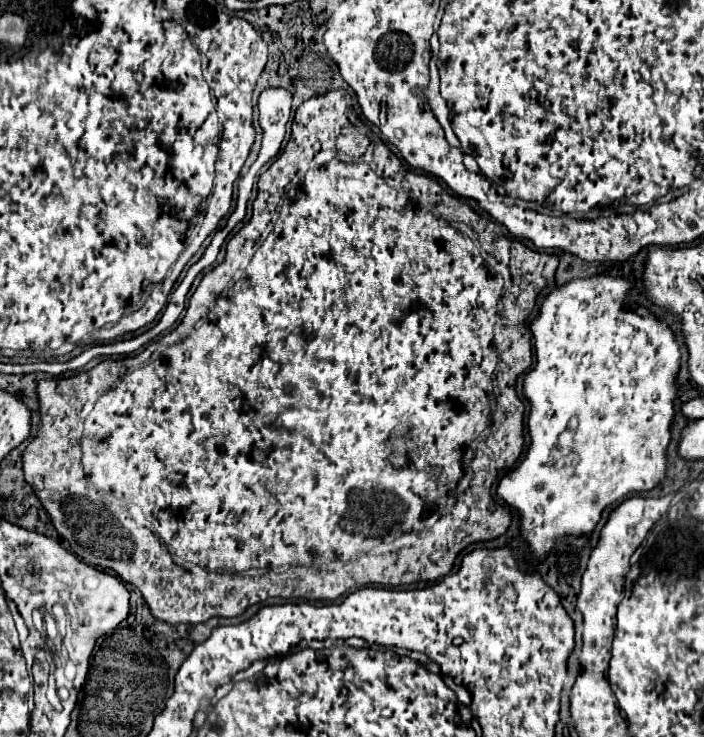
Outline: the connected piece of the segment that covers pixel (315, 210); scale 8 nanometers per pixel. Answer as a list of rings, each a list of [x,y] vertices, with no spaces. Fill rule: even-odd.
[[[336,89],[336,91],[330,91],[330,93],[326,93],[326,95],[320,95],[320,97],[312,97],[312,99],[308,99],[308,101],[304,101],[304,103],[302,103],[302,105],[300,105],[300,107],[298,107],[298,113],[296,113],[296,119],[294,119],[294,127],[292,127],[292,135],[290,135],[290,141],[288,141],[288,143],[286,143],[286,147],[284,147],[284,151],[282,151],[282,153],[280,153],[280,155],[278,155],[278,158],[277,158],[277,159],[276,159],[276,161],[274,161],[274,163],[272,163],[272,165],[270,165],[270,167],[268,167],[268,169],[266,169],[266,173],[262,173],[262,175],[260,175],[260,181],[258,181],[258,197],[256,197],[256,201],[254,201],[254,215],[252,215],[252,219],[250,219],[250,221],[248,221],[248,225],[244,225],[244,227],[242,227],[242,229],[240,229],[240,231],[238,231],[238,233],[236,233],[236,235],[234,235],[234,237],[232,237],[232,239],[230,239],[230,241],[228,241],[228,247],[226,247],[226,251],[228,251],[228,253],[226,253],[226,257],[224,257],[224,261],[222,261],[222,263],[220,263],[220,265],[218,265],[218,267],[214,267],[214,269],[212,269],[212,271],[208,271],[208,273],[206,273],[206,275],[204,275],[204,277],[202,277],[202,281],[200,281],[200,285],[198,285],[198,289],[196,289],[196,291],[194,291],[194,295],[192,295],[192,297],[190,297],[190,305],[188,305],[188,309],[186,309],[186,315],[184,315],[184,319],[182,319],[182,321],[180,321],[180,323],[178,323],[178,327],[176,327],[176,329],[172,329],[172,331],[170,331],[170,333],[166,333],[166,335],[164,335],[164,337],[160,337],[160,339],[158,339],[158,341],[154,341],[154,343],[150,343],[150,345],[148,345],[148,347],[146,347],[146,349],[144,349],[144,351],[142,351],[142,353],[138,353],[138,355],[134,355],[134,357],[126,357],[126,359],[108,359],[108,361],[102,361],[102,363],[98,363],[98,365],[96,365],[96,367],[92,367],[92,369],[90,369],[90,371],[84,371],[84,373],[78,373],[78,375],[74,375],[74,377],[66,377],[66,379],[46,379],[46,381],[40,381],[40,383],[38,383],[38,401],[40,401],[40,413],[42,413],[42,419],[40,419],[40,431],[38,431],[38,433],[36,433],[36,437],[34,437],[34,439],[32,439],[32,441],[30,441],[30,447],[26,447],[26,453],[24,453],[24,475],[26,475],[26,483],[30,483],[30,487],[32,487],[32,489],[34,489],[34,493],[36,493],[36,497],[38,497],[38,499],[40,499],[40,501],[42,501],[42,505],[44,505],[44,509],[46,509],[46,511],[48,511],[48,513],[50,513],[50,517],[52,517],[52,523],[54,523],[54,527],[56,527],[56,531],[58,531],[58,533],[60,533],[60,537],[62,537],[62,539],[64,539],[64,541],[68,541],[68,543],[70,543],[70,549],[72,549],[72,551],[74,551],[74,555],[78,555],[78,557],[80,557],[80,559],[82,559],[82,561],[84,561],[84,563],[88,563],[88,565],[94,565],[94,567],[104,567],[104,569],[112,569],[112,571],[114,571],[114,573],[118,573],[118,575],[120,575],[120,577],[122,577],[122,579],[124,579],[124,581],[126,581],[126,583],[132,583],[132,585],[134,585],[134,587],[136,587],[136,589],[138,589],[138,591],[140,591],[140,593],[142,593],[142,597],[144,597],[144,601],[146,601],[146,605],[148,605],[148,607],[150,607],[150,611],[152,611],[152,615],[154,615],[154,617],[156,617],[156,619],[160,619],[160,621],[166,621],[166,623],[172,623],[172,625],[180,625],[180,623],[186,623],[186,625],[198,625],[198,623],[202,623],[202,621],[208,621],[208,619],[210,619],[210,617],[236,617],[236,615],[242,615],[242,613],[244,613],[244,611],[246,611],[246,607],[250,607],[250,605],[254,605],[254,603],[260,603],[260,601],[266,601],[266,599],[268,599],[268,597],[282,597],[282,599],[286,599],[286,601],[334,601],[334,599],[338,599],[338,597],[340,597],[340,595],[344,595],[344,593],[346,593],[346,591],[350,591],[350,589],[352,589],[352,587],[364,587],[364,586],[367,586],[367,585],[372,585],[372,583],[376,583],[376,585],[382,585],[382,586],[390,586],[390,587],[396,587],[396,586],[401,586],[401,585],[410,585],[410,584],[414,584],[414,583],[422,583],[422,581],[426,581],[426,583],[428,583],[428,581],[430,581],[430,583],[432,583],[432,581],[436,581],[436,579],[440,579],[440,577],[444,577],[444,575],[448,575],[448,573],[450,573],[450,571],[452,571],[452,567],[454,567],[454,561],[456,561],[456,555],[458,555],[458,553],[460,553],[460,551],[462,551],[462,549],[464,549],[464,547],[468,547],[468,545],[470,545],[470,543],[478,543],[478,541],[486,541],[486,539],[494,539],[494,537],[500,537],[500,535],[504,535],[504,533],[506,533],[506,531],[508,531],[508,527],[510,527],[510,525],[512,525],[512,513],[510,513],[510,511],[508,511],[508,507],[504,507],[504,505],[500,505],[500,503],[498,503],[498,501],[496,501],[496,499],[492,499],[492,497],[490,497],[490,489],[492,489],[492,485],[494,485],[494,481],[496,481],[496,477],[498,477],[498,473],[500,473],[500,471],[504,471],[504,469],[512,469],[512,465],[514,465],[514,463],[516,463],[516,461],[518,461],[518,457],[520,457],[520,455],[522,455],[522,449],[524,449],[524,403],[522,403],[522,401],[520,401],[520,397],[518,397],[518,395],[516,395],[516,389],[514,389],[514,387],[516,387],[516,379],[518,379],[518,377],[520,377],[520,375],[522,375],[522,373],[526,373],[526,367],[530,367],[530,365],[532,365],[532,347],[530,347],[530,327],[528,327],[528,317],[530,317],[530,315],[532,315],[532,311],[534,311],[534,309],[536,309],[536,297],[538,297],[538,291],[536,291],[536,289],[544,289],[544,287],[546,287],[546,285],[550,285],[550,283],[552,283],[552,281],[554,281],[554,279],[544,279],[544,275],[556,275],[556,269],[558,269],[558,257],[554,257],[554,255],[548,255],[548,253],[540,253],[540,251],[534,251],[534,249],[528,249],[528,247],[526,247],[526,245],[524,245],[524,243],[520,243],[520,241],[516,241],[516,239],[508,239],[508,237],[504,237],[504,235],[502,235],[502,227],[500,227],[500,225],[498,225],[498,223],[494,223],[494,221],[492,221],[492,219],[488,219],[488,217],[486,217],[486,215],[482,215],[482,213],[478,213],[478,211],[474,211],[474,209],[472,209],[472,207],[470,207],[470,205],[468,205],[468,203],[466,203],[466,201],[464,201],[464,200],[462,200],[462,199],[460,199],[460,198],[459,198],[459,197],[458,197],[458,199],[456,199],[456,195],[448,195],[448,192],[447,192],[447,191],[446,191],[446,189],[445,189],[445,188],[444,188],[444,187],[442,187],[442,185],[440,185],[440,183],[438,183],[438,182],[437,182],[437,181],[436,181],[436,180],[435,180],[435,179],[434,179],[434,178],[432,178],[432,177],[430,177],[430,176],[428,176],[428,175],[422,175],[422,174],[421,174],[421,175],[416,175],[416,173],[412,173],[412,171],[408,171],[408,169],[406,169],[406,167],[404,167],[404,165],[402,165],[402,161],[400,161],[400,159],[398,159],[398,157],[396,157],[396,155],[394,155],[394,153],[392,153],[392,151],[390,151],[390,149],[388,149],[388,147],[386,147],[386,145],[384,145],[384,141],[382,141],[382,139],[380,139],[380,137],[378,137],[378,135],[376,135],[376,133],[374,133],[374,131],[372,131],[372,129],[370,129],[370,127],[368,127],[368,125],[366,125],[366,123],[364,123],[364,121],[362,121],[362,119],[360,119],[360,115],[358,115],[358,113],[356,113],[356,111],[354,111],[354,107],[352,107],[352,97],[350,97],[350,93],[348,93],[348,91],[344,91],[344,89]],[[488,241],[490,241],[490,249],[496,249],[496,251],[500,251],[500,255],[502,255],[502,261],[504,261],[504,263],[506,263],[506,265],[508,265],[508,269],[510,269],[510,273],[512,273],[512,287],[510,287],[510,289],[508,289],[508,291],[506,291],[506,293],[504,293],[504,297],[502,297],[502,285],[504,285],[504,281],[502,281],[502,275],[500,275],[500,273],[498,273],[498,271],[494,271],[494,269],[492,269],[492,267],[488,267],[488,265],[486,265],[486,263],[488,263],[488,261],[486,261],[486,255],[484,255],[484,247],[488,247]],[[500,317],[502,317],[502,345],[500,345],[500,347],[498,347],[498,351],[500,351],[500,353],[496,353],[496,347],[494,347],[494,325],[496,325],[496,321],[498,321],[498,319],[500,319]],[[494,371],[496,371],[496,379],[498,379],[498,387],[500,387],[500,389],[502,389],[502,391],[500,391],[500,395],[498,395],[498,399],[496,399],[496,405],[494,405],[494,413],[492,413],[492,397],[494,397],[494,385],[492,385],[492,375],[494,375]],[[490,419],[492,419],[492,429],[494,429],[494,433],[492,433],[492,437],[488,437],[488,439],[486,439],[486,443],[484,443],[484,445],[480,445],[480,449],[478,449],[478,451],[476,451],[476,457],[474,457],[474,441],[476,441],[476,439],[480,439],[480,437],[482,437],[482,433],[484,433],[484,431],[486,431],[486,429],[488,429],[488,425],[490,425]],[[470,463],[472,463],[472,469],[474,469],[474,479],[472,479],[472,483],[470,483],[470,489],[468,489],[468,491],[466,491],[466,493],[462,493],[462,492],[464,492],[464,491],[465,491],[465,490],[466,490],[466,489],[467,489],[467,488],[468,488],[468,487],[469,487],[469,476],[468,476],[468,478],[467,478],[467,473],[468,473],[468,469],[470,469]]]

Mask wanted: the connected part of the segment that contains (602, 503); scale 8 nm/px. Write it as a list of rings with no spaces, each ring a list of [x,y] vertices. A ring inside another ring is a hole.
[[[590,277],[590,279],[574,279],[566,283],[564,287],[552,291],[546,301],[542,303],[540,317],[532,321],[532,333],[536,339],[536,365],[534,369],[526,375],[524,379],[524,395],[528,397],[532,409],[528,417],[528,433],[530,433],[530,447],[524,457],[524,461],[510,471],[498,485],[498,497],[506,501],[510,507],[518,509],[520,515],[520,529],[522,537],[530,545],[532,553],[536,557],[544,557],[552,547],[558,537],[564,535],[588,535],[596,523],[600,521],[600,513],[604,511],[606,505],[626,497],[628,493],[636,491],[650,491],[654,489],[666,473],[666,447],[670,443],[670,423],[674,417],[672,401],[676,397],[676,387],[674,387],[674,377],[680,367],[680,349],[678,343],[674,341],[672,329],[658,321],[654,315],[650,315],[644,307],[632,307],[628,301],[628,289],[630,285],[624,279],[612,279],[612,277]]]

